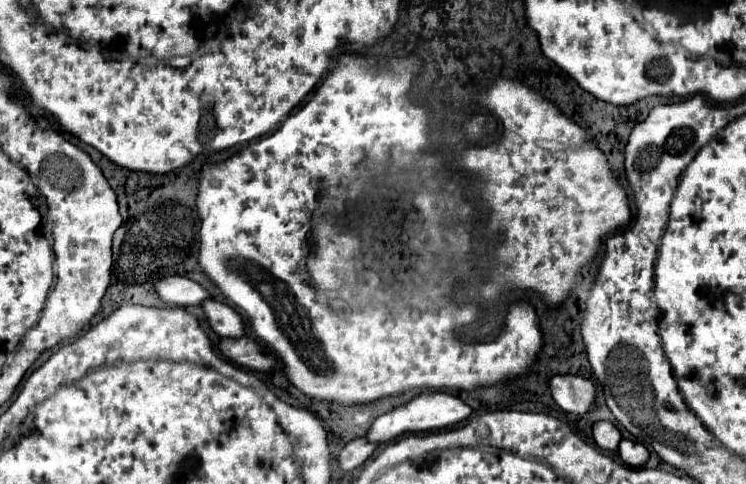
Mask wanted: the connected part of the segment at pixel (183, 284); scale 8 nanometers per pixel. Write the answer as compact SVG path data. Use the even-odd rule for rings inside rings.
M168 276L156 284L156 292L160 298L168 304L176 306L200 306L204 300L212 298L206 288L202 288L198 282L182 276Z

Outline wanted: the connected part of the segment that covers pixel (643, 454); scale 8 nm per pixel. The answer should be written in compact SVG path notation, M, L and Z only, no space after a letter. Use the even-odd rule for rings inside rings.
M622 440L618 446L618 454L632 468L642 468L650 458L648 448L642 446L640 442L632 442L632 440Z

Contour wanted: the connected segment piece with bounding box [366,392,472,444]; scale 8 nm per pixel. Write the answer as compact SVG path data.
M422 392L420 396L412 398L410 402L378 416L368 432L368 440L370 442L388 442L394 440L398 436L402 436L404 432L426 432L426 430L440 430L440 428L450 428L456 426L460 422L464 422L470 416L470 406L466 406L458 396L448 394L448 392Z

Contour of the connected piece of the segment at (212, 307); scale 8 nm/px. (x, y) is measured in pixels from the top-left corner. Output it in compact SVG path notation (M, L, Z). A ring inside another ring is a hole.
M208 300L202 304L204 314L212 326L212 330L222 338L242 338L244 336L244 322L242 316L230 308L228 304Z

